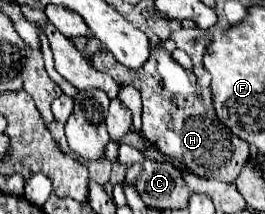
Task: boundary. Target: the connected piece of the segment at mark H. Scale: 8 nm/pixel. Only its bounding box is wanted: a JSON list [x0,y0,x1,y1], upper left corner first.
[91,47,249,183]

